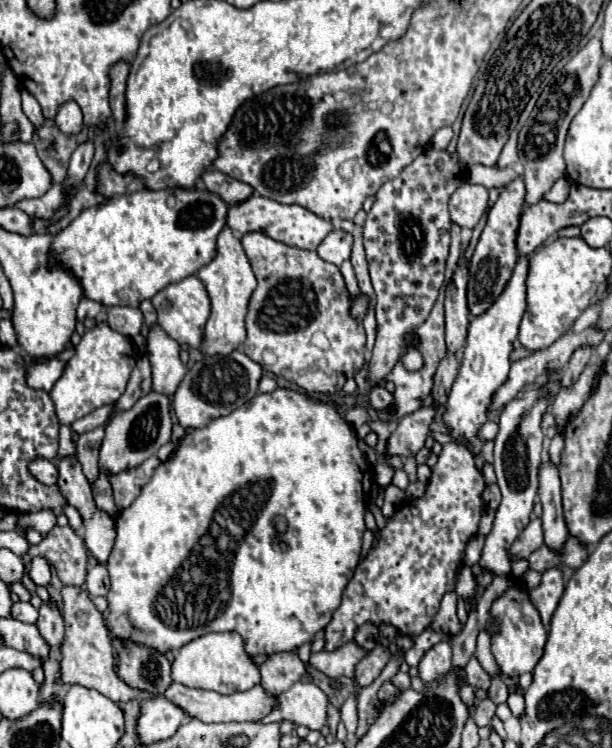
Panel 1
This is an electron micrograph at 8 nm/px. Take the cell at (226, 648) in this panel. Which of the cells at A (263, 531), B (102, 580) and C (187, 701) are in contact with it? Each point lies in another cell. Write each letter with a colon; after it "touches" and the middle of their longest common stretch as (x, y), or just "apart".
A: touches (219, 632)
B: apart
C: touches (213, 690)

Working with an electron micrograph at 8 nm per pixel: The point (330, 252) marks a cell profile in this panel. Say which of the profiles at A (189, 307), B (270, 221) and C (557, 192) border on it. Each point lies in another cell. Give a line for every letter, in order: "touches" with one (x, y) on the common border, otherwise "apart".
A: apart
B: touches (324, 237)
C: apart

